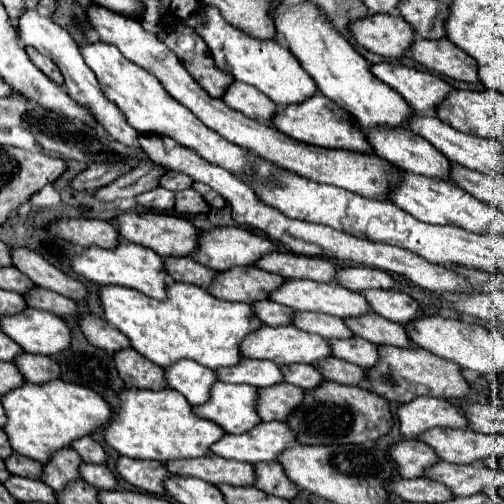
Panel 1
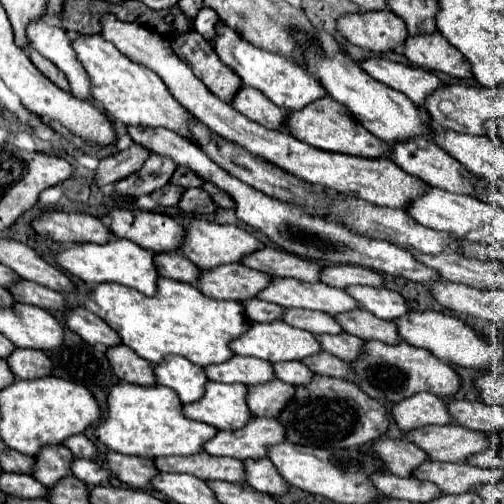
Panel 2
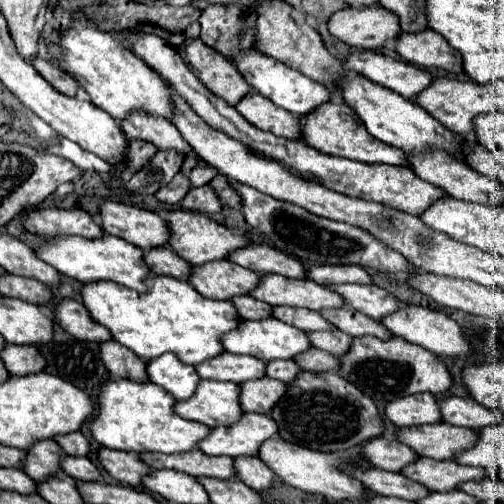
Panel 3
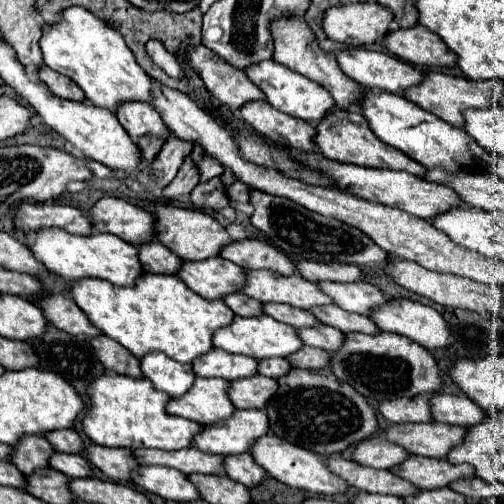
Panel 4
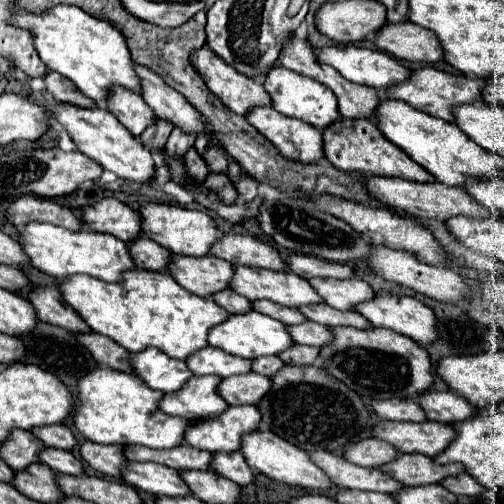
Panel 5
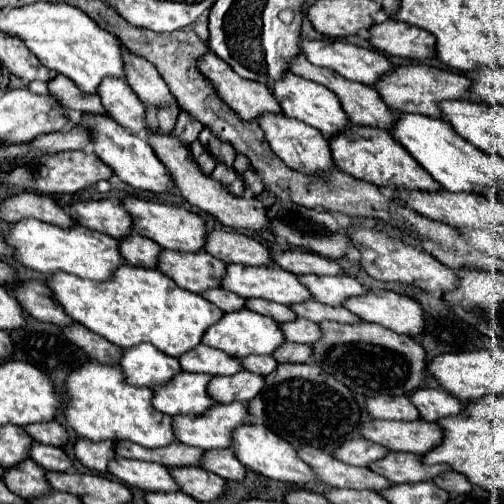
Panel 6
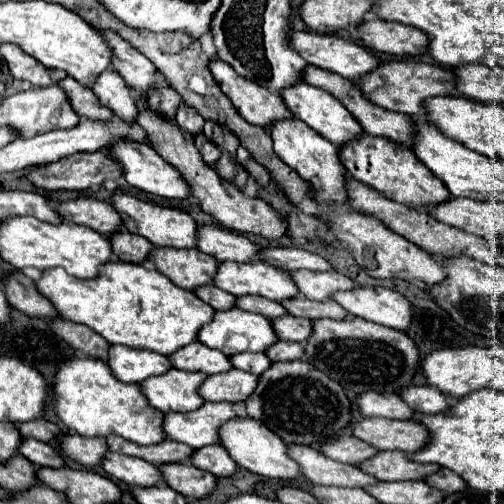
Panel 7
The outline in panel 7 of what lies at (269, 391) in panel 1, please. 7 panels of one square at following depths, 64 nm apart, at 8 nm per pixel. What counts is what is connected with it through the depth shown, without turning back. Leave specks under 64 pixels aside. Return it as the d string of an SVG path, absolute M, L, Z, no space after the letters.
M230 370L208 376L200 388L200 396L210 402L244 402L256 390L258 376L244 370Z

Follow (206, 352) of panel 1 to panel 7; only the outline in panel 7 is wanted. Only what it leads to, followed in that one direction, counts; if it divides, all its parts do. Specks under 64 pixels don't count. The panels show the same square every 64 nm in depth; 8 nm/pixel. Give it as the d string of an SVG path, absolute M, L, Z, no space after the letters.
M110 262L102 266L96 280L80 280L62 268L50 268L44 270L36 286L56 306L62 318L92 328L110 344L148 348L166 356L196 342L200 328L208 324L216 312L194 292L176 288L176 284L156 272L156 268L142 264Z

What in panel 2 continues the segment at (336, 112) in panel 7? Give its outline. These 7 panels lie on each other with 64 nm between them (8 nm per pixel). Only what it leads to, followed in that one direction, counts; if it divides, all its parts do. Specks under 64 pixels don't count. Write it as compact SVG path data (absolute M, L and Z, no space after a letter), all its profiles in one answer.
M224 22L216 24L216 36L212 38L212 44L214 44L218 58L228 68L232 68L246 86L258 88L264 96L268 96L280 108L300 110L306 104L310 104L326 94L326 90L320 86L320 82L312 74L308 74L300 64L296 64L294 60L290 60L286 56L278 56L264 48L256 48L254 44L244 40L238 32L234 32Z

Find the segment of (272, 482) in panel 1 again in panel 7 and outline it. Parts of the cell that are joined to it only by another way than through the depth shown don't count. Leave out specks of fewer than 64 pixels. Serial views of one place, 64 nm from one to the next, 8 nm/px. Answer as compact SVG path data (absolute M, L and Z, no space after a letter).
M212 444L212 446L196 450L192 460L190 460L190 464L194 464L196 468L206 470L206 472L218 476L218 478L232 476L238 470L238 464L228 456L226 448L218 446L218 444Z

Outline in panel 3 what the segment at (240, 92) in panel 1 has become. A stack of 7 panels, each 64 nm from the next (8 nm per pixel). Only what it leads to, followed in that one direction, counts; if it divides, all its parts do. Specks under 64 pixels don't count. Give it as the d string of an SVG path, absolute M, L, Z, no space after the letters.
M248 92L236 104L236 110L260 130L266 130L284 138L294 138L294 140L300 138L300 120L288 110L274 106L266 96L258 92Z

